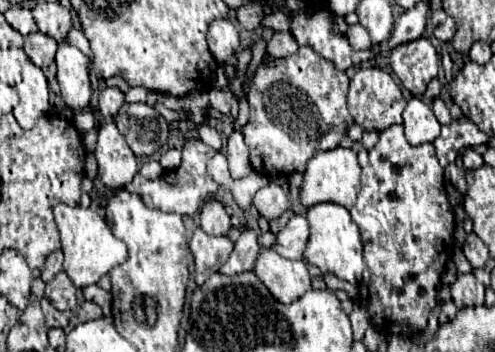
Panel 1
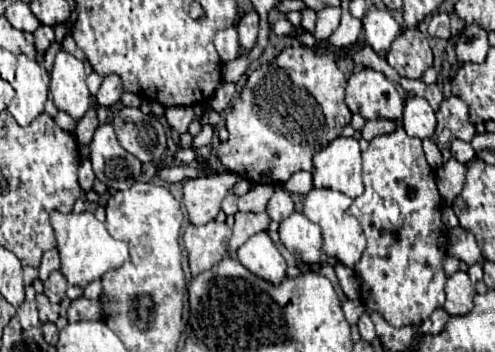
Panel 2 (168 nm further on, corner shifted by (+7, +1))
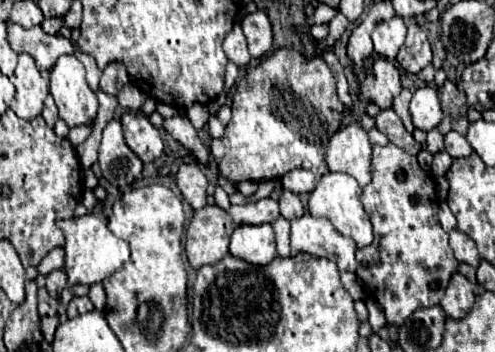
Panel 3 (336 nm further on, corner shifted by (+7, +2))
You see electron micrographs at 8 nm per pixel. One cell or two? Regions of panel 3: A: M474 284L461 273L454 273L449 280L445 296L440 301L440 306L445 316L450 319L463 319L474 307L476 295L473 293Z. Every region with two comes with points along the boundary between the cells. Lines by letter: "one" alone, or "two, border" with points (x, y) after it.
A: one

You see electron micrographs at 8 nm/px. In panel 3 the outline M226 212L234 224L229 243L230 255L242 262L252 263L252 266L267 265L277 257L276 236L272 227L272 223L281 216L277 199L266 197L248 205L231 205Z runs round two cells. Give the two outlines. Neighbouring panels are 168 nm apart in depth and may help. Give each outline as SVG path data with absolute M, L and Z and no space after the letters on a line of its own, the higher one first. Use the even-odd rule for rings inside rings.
M271 197L263 198L248 205L231 205L226 212L230 215L230 219L233 219L234 226L272 224L281 216L277 199Z
M270 223L234 226L229 252L242 262L263 266L277 257L276 236Z

